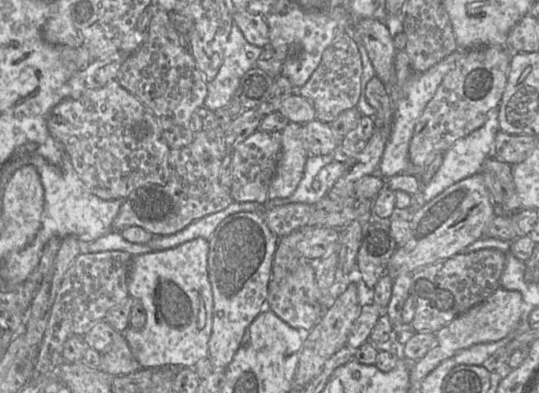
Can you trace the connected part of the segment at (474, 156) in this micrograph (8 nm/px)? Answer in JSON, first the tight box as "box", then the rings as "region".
{"box":[423,108,500,203],"region":[[[498,108],[490,110],[486,121],[481,127],[457,140],[444,153],[443,161],[438,171],[432,177],[428,185],[424,187],[423,196],[426,203],[441,194],[450,186],[480,172],[485,159],[494,155],[495,136],[500,131],[498,113]]]}

